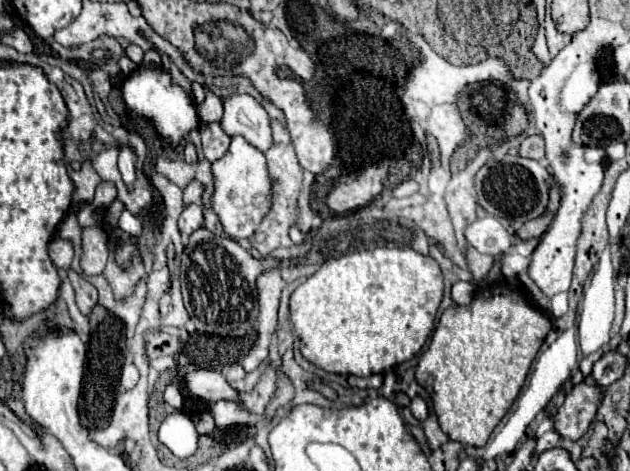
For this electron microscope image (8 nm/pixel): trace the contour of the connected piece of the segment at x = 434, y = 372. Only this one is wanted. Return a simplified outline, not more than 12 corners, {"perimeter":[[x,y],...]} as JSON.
{"perimeter":[[506,283],[442,313],[416,381],[486,445],[552,319]]}

